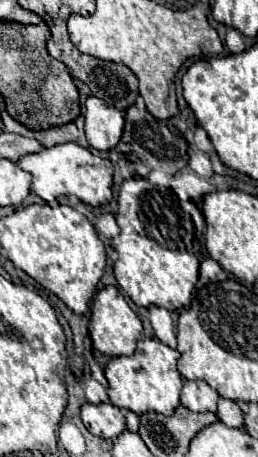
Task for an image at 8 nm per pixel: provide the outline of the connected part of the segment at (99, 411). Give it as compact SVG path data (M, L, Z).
M85 404L81 408L81 418L85 428L101 438L117 438L127 426L123 412L113 404Z

